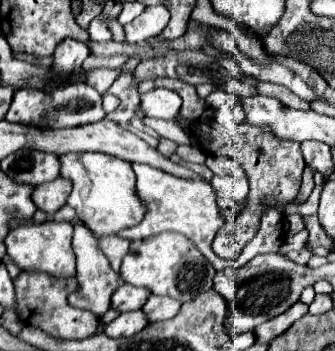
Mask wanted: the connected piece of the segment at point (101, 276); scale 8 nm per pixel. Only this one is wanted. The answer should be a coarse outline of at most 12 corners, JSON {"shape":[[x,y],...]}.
{"shape":[[74,224],[80,288],[74,308],[102,318],[124,280],[110,268],[96,238]]}

